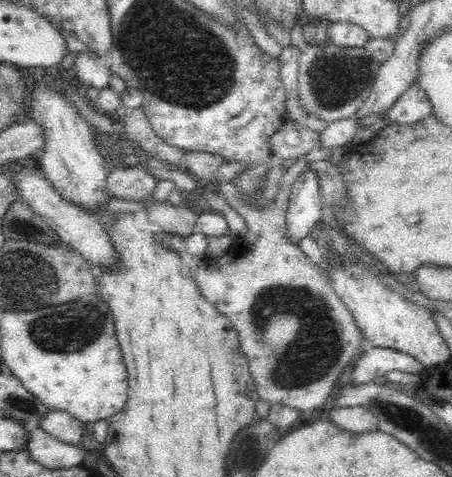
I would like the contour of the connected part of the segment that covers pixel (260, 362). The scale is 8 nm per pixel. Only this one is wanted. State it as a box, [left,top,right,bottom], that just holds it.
[186,155,362,413]

